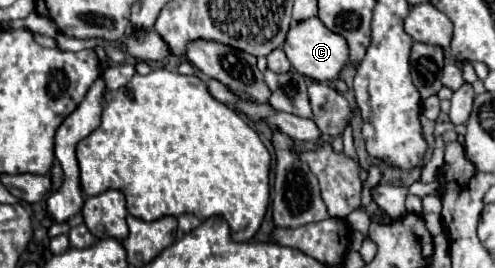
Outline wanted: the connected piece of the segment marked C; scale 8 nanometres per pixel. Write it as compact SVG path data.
M310 18L306 22L300 22L298 26L292 26L286 42L282 46L282 50L286 52L288 60L292 62L292 66L296 68L296 72L300 72L306 78L312 78L316 82L330 82L334 80L342 68L348 62L348 44L340 34L334 34L332 30L328 30L320 18Z

